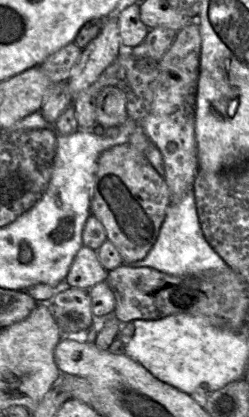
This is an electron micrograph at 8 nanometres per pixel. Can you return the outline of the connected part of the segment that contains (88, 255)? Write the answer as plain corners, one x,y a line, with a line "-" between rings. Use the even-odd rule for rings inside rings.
83,245
70,266
65,282
71,288
90,289
105,281
108,272
101,265
97,251

